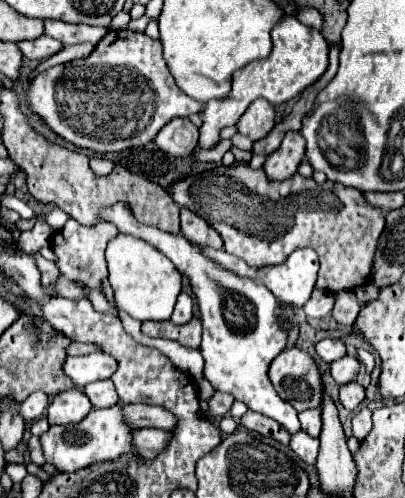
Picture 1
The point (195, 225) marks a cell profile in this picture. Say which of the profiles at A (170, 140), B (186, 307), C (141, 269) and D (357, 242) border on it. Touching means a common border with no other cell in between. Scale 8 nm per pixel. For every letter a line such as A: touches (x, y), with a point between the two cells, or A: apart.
A: apart
B: apart
C: apart
D: touches (207, 222)

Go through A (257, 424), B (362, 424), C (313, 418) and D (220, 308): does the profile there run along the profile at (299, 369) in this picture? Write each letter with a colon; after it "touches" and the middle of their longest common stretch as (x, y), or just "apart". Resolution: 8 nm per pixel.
A: apart
B: apart
C: touches (309, 409)
D: touches (274, 386)

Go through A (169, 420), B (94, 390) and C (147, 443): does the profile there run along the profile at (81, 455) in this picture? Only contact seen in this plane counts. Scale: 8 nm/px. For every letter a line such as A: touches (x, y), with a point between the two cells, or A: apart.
A: touches (126, 418)
B: touches (106, 407)
C: touches (135, 445)

